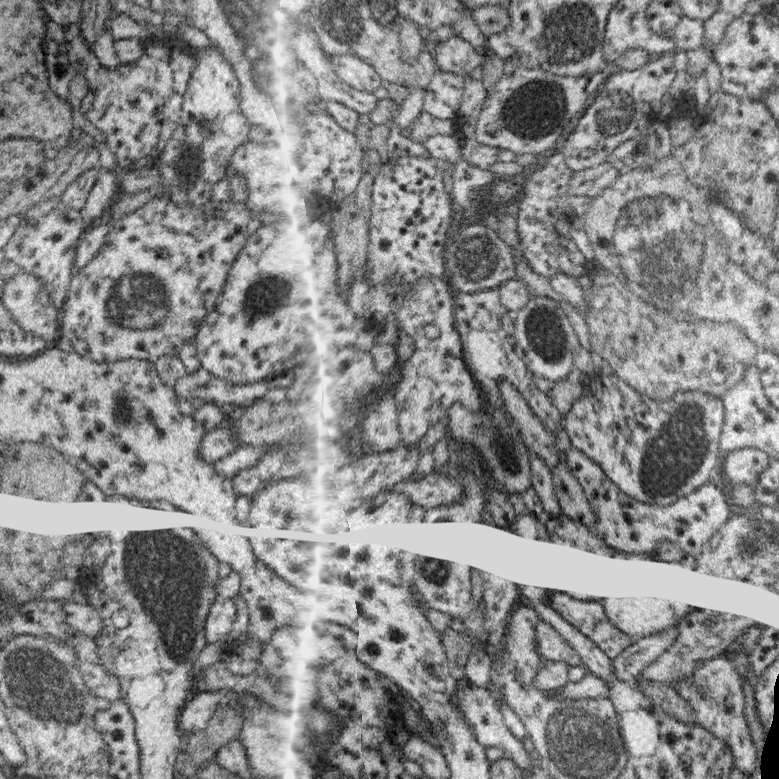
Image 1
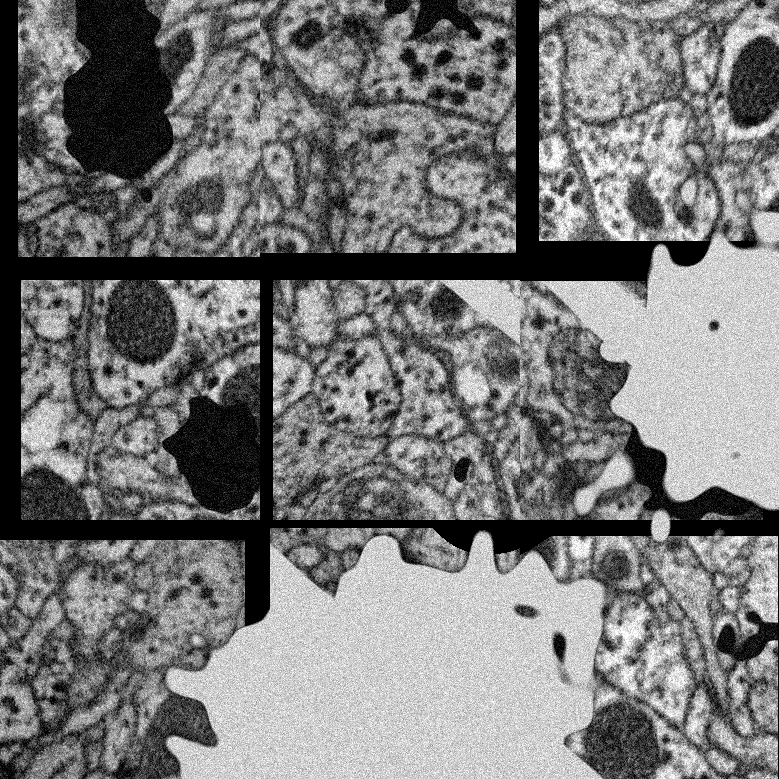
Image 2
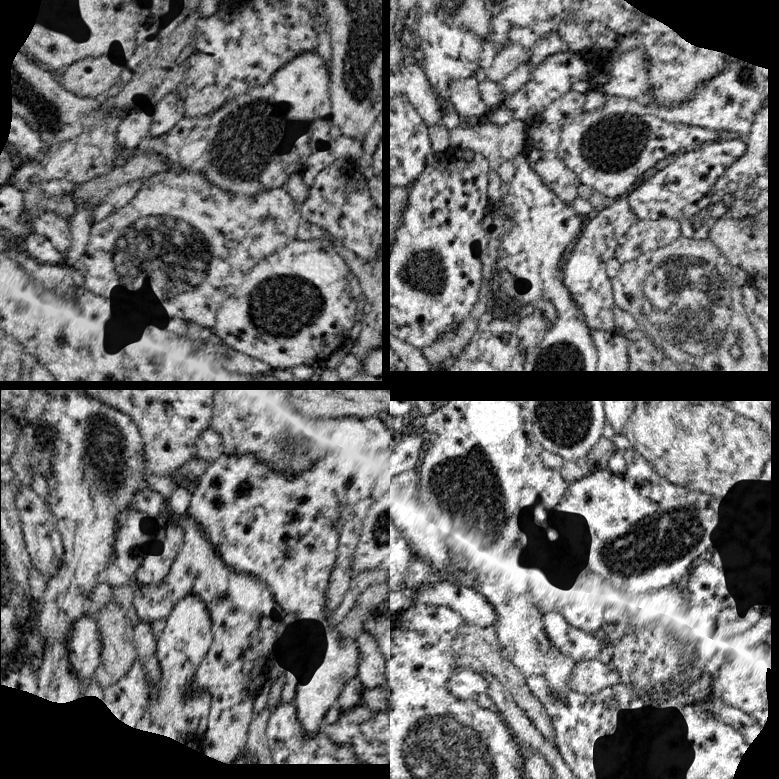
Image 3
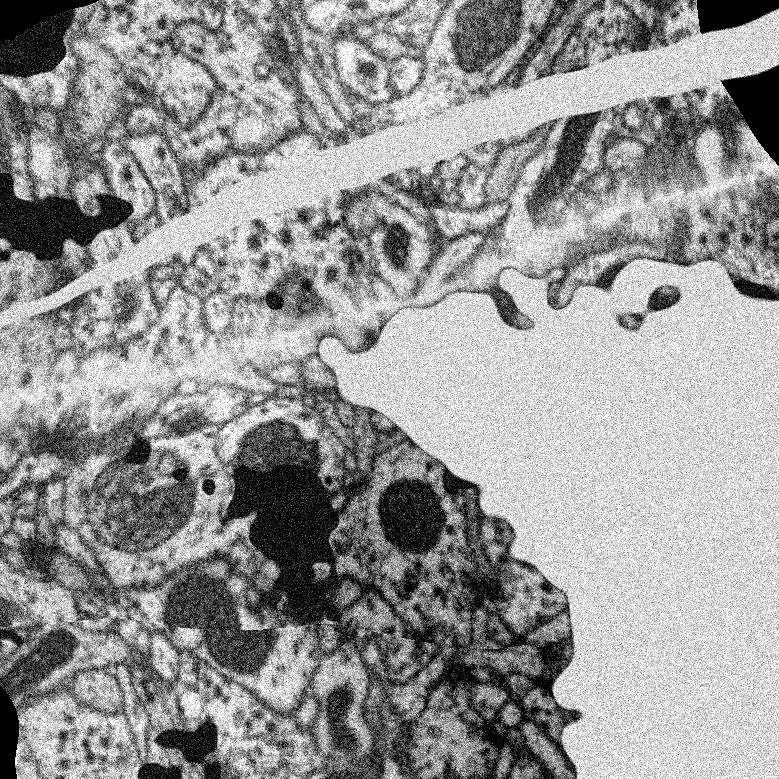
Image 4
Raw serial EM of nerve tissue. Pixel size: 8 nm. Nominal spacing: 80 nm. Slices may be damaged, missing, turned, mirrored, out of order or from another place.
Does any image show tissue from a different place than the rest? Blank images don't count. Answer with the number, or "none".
none

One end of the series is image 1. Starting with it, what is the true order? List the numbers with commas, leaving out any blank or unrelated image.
1, 3, 4, 2

